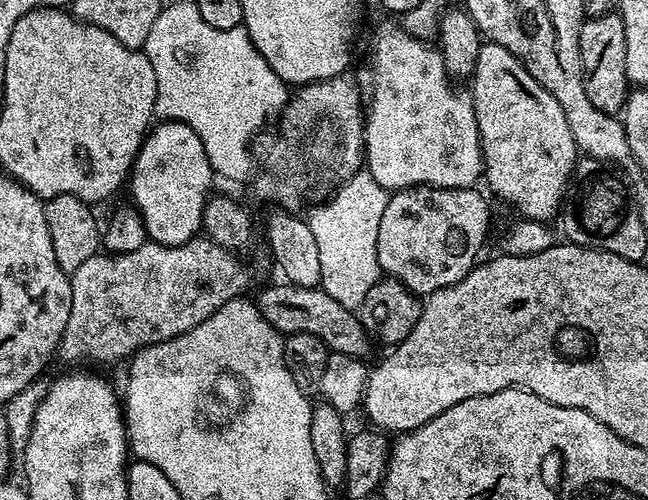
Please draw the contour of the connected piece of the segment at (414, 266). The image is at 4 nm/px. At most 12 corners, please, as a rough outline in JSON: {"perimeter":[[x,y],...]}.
{"perimeter":[[476,186],[393,191],[385,277],[421,298],[462,282],[492,222]]}

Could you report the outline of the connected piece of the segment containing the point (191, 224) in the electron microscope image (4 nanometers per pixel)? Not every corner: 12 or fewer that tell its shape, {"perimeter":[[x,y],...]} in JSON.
{"perimeter":[[157,123],[132,164],[131,203],[151,243],[201,231],[209,145]]}

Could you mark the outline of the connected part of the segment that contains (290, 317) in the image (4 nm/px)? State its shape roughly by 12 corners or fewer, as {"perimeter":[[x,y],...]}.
{"perimeter":[[323,287],[260,292],[277,332],[314,334],[332,352],[367,357],[359,315]]}

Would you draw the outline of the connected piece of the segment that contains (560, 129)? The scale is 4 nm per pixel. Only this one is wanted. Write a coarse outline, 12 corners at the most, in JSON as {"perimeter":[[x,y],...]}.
{"perimeter":[[502,46],[470,83],[487,191],[561,215],[578,163],[562,106]]}

